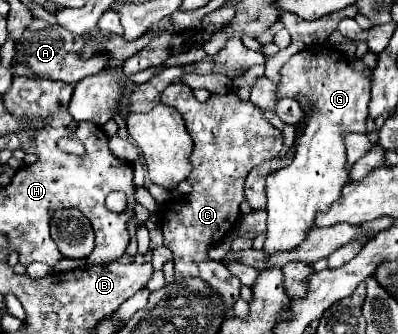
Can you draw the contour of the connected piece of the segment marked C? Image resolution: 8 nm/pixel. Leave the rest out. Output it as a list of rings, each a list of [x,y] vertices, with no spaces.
[[[171,83],[161,93],[161,101],[175,107],[183,115],[187,131],[195,143],[191,151],[193,171],[187,177],[193,191],[185,195],[185,201],[167,203],[161,211],[165,245],[173,251],[175,279],[181,281],[189,275],[201,277],[215,293],[227,299],[227,307],[233,307],[239,299],[241,281],[233,277],[223,263],[211,261],[207,251],[209,247],[221,243],[223,237],[237,227],[241,217],[239,203],[245,199],[245,177],[251,167],[275,157],[283,149],[283,135],[263,119],[261,111],[253,103],[241,101],[233,91],[227,95],[211,95],[205,103],[201,103],[193,97],[191,87]]]

